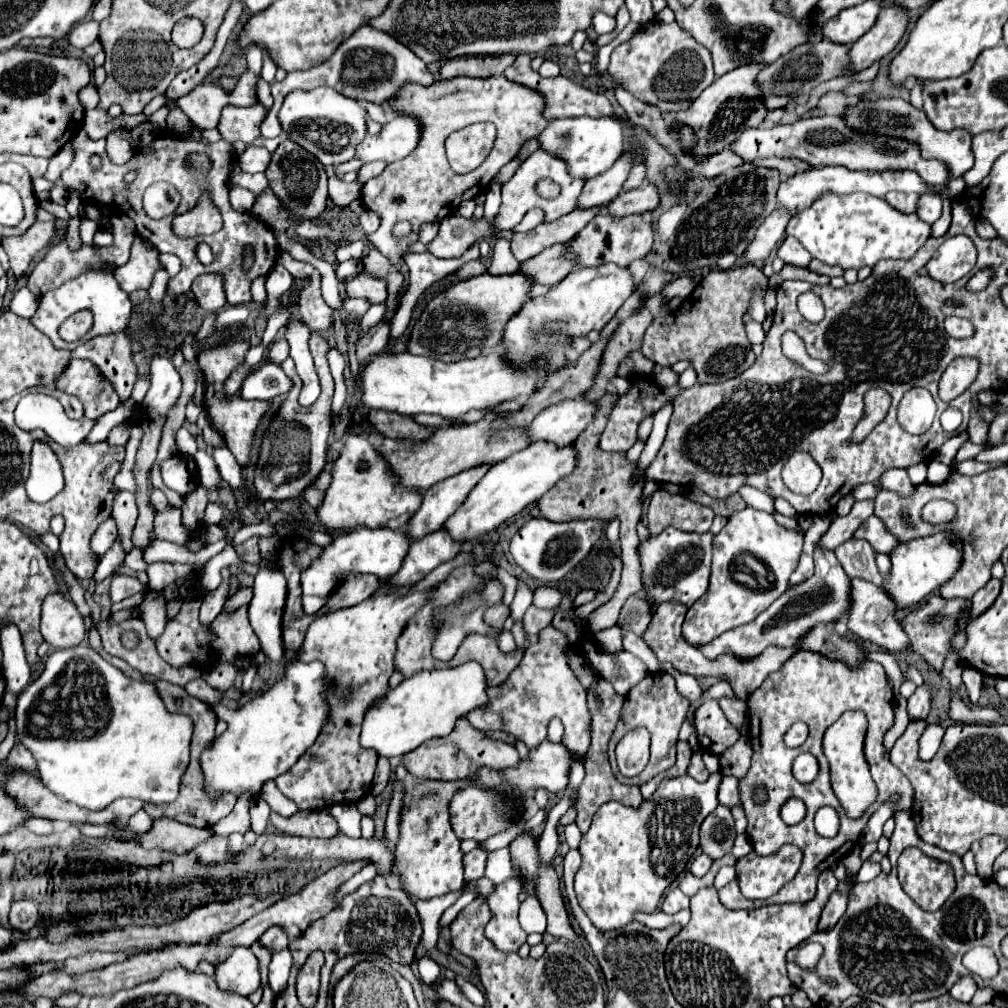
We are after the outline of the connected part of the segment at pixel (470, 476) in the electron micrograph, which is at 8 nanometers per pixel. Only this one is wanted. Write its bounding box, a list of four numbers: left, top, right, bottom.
[409,464,491,540]

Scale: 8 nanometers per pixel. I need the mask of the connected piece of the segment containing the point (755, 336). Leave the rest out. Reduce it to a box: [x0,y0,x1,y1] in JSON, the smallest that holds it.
[745,314,765,345]

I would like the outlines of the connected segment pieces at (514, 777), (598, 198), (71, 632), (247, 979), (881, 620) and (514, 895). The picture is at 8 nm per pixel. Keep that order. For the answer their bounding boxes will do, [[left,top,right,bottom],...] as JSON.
[[477,740,585,792],[577,152,633,208],[41,594,87,650],[215,946,261,996],[847,580,911,656],[485,880,527,952]]

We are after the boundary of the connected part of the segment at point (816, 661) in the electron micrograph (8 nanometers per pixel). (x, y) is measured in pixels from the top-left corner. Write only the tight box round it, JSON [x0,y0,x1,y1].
[719,650,914,910]

